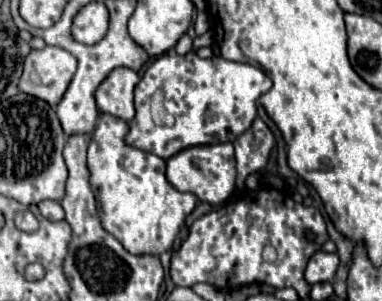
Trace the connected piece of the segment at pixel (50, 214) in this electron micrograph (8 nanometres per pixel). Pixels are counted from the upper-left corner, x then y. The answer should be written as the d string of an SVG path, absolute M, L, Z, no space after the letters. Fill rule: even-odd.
M44 200L38 204L40 208L40 214L48 220L64 220L64 210L58 202L52 202L52 200Z

